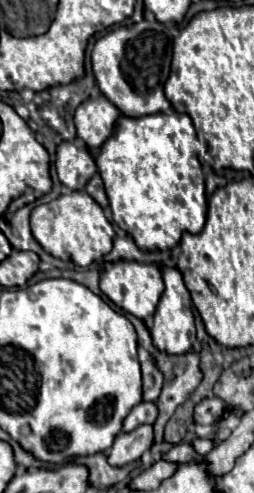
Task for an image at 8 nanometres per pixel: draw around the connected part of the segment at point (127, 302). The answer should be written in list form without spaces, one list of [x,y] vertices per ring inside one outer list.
[[[120,260],[114,262],[108,270],[102,272],[100,276],[100,290],[124,312],[136,316],[136,318],[148,318],[154,314],[156,304],[164,292],[164,282],[162,282],[162,274],[160,268],[154,264],[140,264],[140,262],[132,262],[132,260]]]

